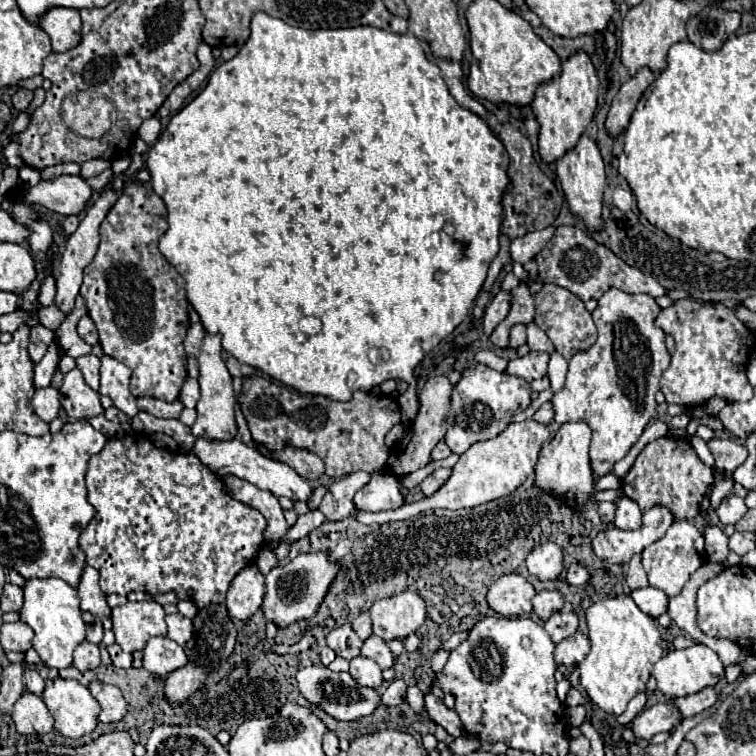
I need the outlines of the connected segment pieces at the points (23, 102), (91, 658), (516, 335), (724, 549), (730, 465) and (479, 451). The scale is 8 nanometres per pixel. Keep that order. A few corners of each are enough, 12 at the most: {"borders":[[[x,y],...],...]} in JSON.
{"borders":[[[19,89],[13,95],[13,107],[27,111],[33,91]],[[83,641],[73,653],[79,671],[97,669],[99,647]],[[513,325],[511,349],[525,345],[525,325]],[[715,525],[705,529],[707,559],[725,563],[729,537]],[[711,439],[719,469],[733,473],[747,459],[747,447],[735,439]],[[511,423],[471,445],[447,483],[393,511],[355,511],[377,527],[421,511],[463,509],[513,493],[535,469],[549,429]]]}

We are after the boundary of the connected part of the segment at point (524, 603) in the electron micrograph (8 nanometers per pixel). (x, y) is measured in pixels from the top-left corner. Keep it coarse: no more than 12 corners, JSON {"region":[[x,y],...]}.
{"region":[[519,573],[501,575],[487,603],[503,617],[531,613],[535,587]]}

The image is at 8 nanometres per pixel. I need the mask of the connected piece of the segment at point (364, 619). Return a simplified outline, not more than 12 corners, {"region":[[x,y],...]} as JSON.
{"region":[[361,613],[353,621],[355,633],[365,641],[371,637],[371,617]]}

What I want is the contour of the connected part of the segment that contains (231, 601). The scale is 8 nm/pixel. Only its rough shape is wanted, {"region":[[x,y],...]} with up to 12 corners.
{"region":[[247,565],[231,581],[227,611],[249,619],[263,603],[265,577]]}

